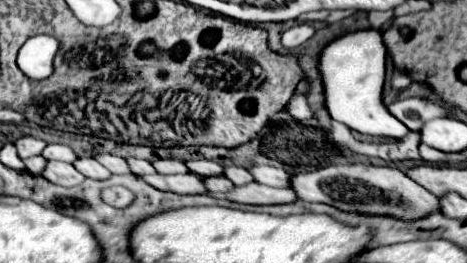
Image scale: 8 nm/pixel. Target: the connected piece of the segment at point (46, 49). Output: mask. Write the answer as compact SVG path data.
M33 36L29 38L19 54L17 54L17 66L19 70L33 80L45 80L53 74L53 60L59 52L59 42L51 36Z

